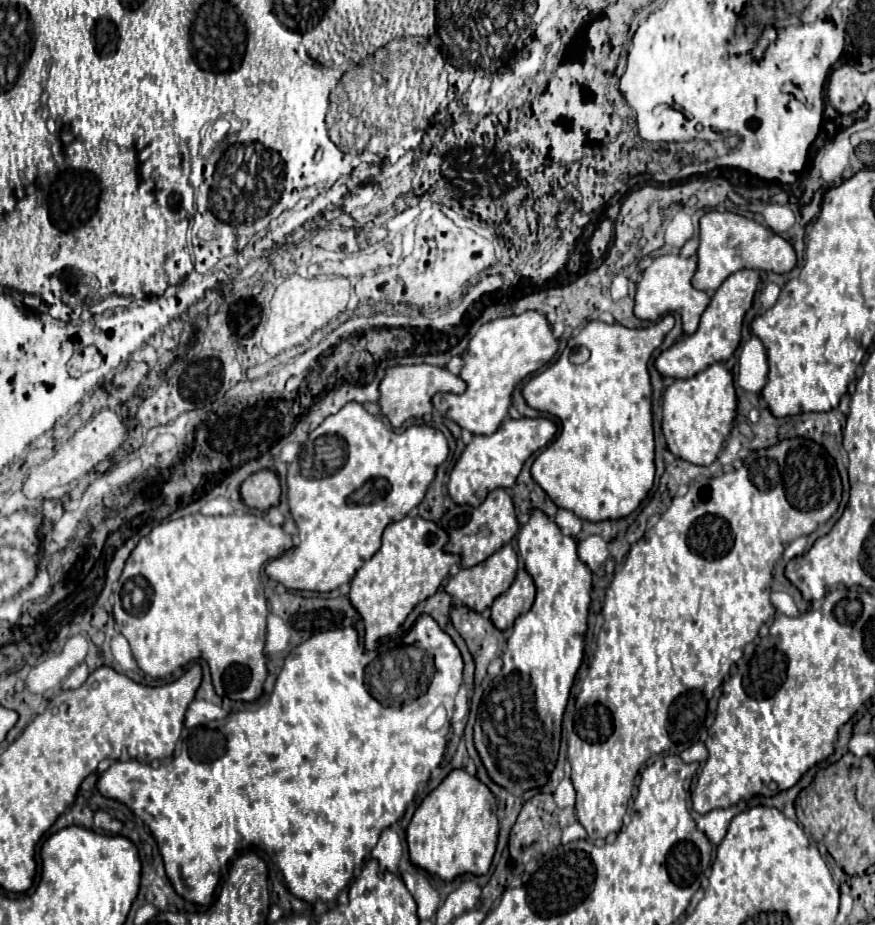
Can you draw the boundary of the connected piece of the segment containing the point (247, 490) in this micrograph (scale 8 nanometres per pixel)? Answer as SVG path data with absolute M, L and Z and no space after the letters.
M256 471L240 485L242 501L258 511L268 511L278 505L280 499L280 481L274 471Z

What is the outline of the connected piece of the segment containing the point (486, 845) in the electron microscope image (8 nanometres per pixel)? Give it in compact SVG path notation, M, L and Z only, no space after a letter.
M466 769L450 771L416 809L408 829L410 861L452 881L460 873L488 873L498 839L498 805L492 791Z

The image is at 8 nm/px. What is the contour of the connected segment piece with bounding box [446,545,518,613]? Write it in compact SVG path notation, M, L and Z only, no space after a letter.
M504 545L502 549L492 553L486 561L482 561L474 567L468 567L468 569L460 569L446 583L446 593L450 593L452 597L458 597L468 609L480 613L480 611L488 609L492 605L492 601L512 585L512 581L516 577L516 569L518 569L518 555L512 549L512 545Z

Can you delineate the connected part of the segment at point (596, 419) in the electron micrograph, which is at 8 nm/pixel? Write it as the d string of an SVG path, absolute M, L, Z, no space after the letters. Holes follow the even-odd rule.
M664 315L664 317L662 317L662 319L660 319L660 321L658 321L658 323L654 323L654 325L650 325L650 327L642 327L642 329L628 329L628 327L624 327L624 325L620 325L620 323L604 323L604 321L600 321L600 319L596 319L596 321L588 321L588 323L586 323L586 327L584 327L584 328L583 328L583 329L582 329L582 330L581 330L581 331L580 331L580 333L579 333L579 334L578 334L578 335L577 335L577 336L573 336L573 337L571 337L571 338L570 338L570 339L569 339L569 341L568 341L568 344L567 344L567 348L566 348L566 350L567 350L567 351L564 351L564 353L562 353L562 355L560 355L560 357L558 357L558 359L556 359L556 361L554 361L554 363L552 363L552 365L550 365L550 367L546 367L546 369L544 369L544 371L542 371L542 373L536 373L536 375L534 375L534 377L532 377L532 379L530 379L530 381L528 381L528 383L526 383L526 385L524 385L524 389L522 389L522 397L524 397L524 401L526 401L526 405L530 405L530 407L532 407L532 409L538 409L538 411L540 411L540 409L542 409L542 411L546 411L546 413L552 413L552 415L556 415L556 417L558 417L558 419L560 419L560 423L562 423L562 431L560 431L560 437L558 437L558 439L556 439L556 441L554 441L554 443L552 443L552 445L548 445L548 447L546 447L546 449L544 449L544 451L542 451L542 453L540 453L540 455L538 455L538 457L536 457L536 459L534 459L534 463L532 463L532 477L534 477L534 481L536 481L536 483L538 483L538 485L540 485L540 487L542 487L542 489L544 489L544 491L546 491L546 495L548 495L548 497L550 497L550 499L552 499L552 501L554 501L554 503L556 503L556 505L558 505L558 507L562 507L562 509L568 509L568 511L572 511L572 513L574 513L574 515L578 515L578 517L580 517L580 519L586 519L586 521L604 521L604 519L620 519L620 517L626 517L626 515L630 515L630 513L632 513L632 511L634 511L634 509L636 509L636 507L638 507L638 505L640 505L640 503L642 503L642 499L644 499L644 497L646 497L646 495L648 495L648 491L650 491L650 487L652 487L652 483L654 483L654 435L652 435L652 403L650 403L650 401L652 401L652 387L650 387L650 377L648 377L648 359L650 359L650 355L652 355L652 351L654 351L654 349L656 349L656 347L660 347L660 343L662 343L662 341L664 341L664 337L666 337L666 333L668 333L668 331L670 331L670 329L672 329L672 327L674 327L674 317L672 317L672 315ZM580 346L584 346L584 347L585 347L585 348L587 348L587 349L590 349L590 357L588 357L588 361L586 361L586 363L582 363L582 365L574 365L574 363L570 363L570 359L568 359L568 354L569 354L569 353L571 353L571 352L570 352L570 351L572 351L572 350L574 350L574 349L576 349L576 348L578 348L578 347L580 347Z

